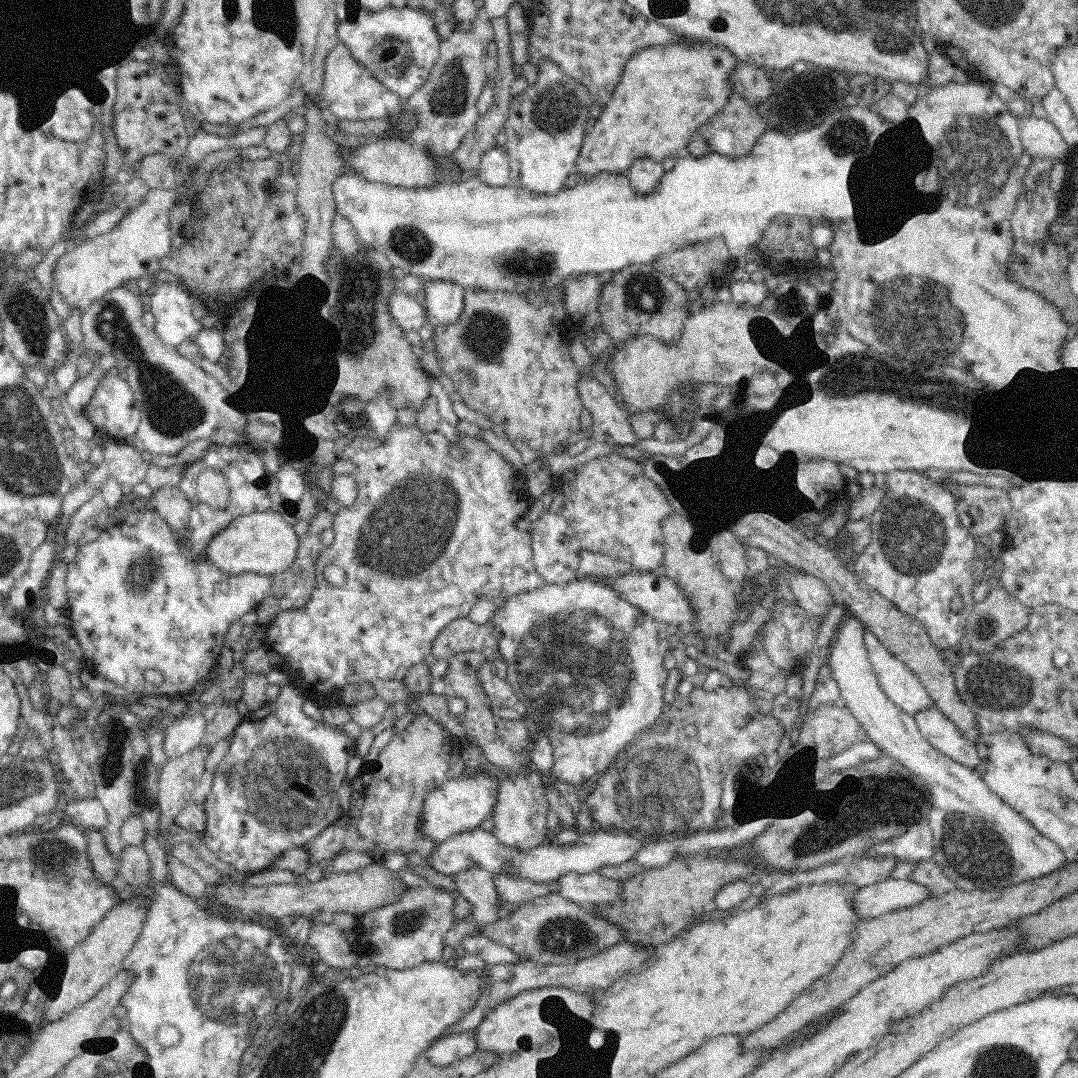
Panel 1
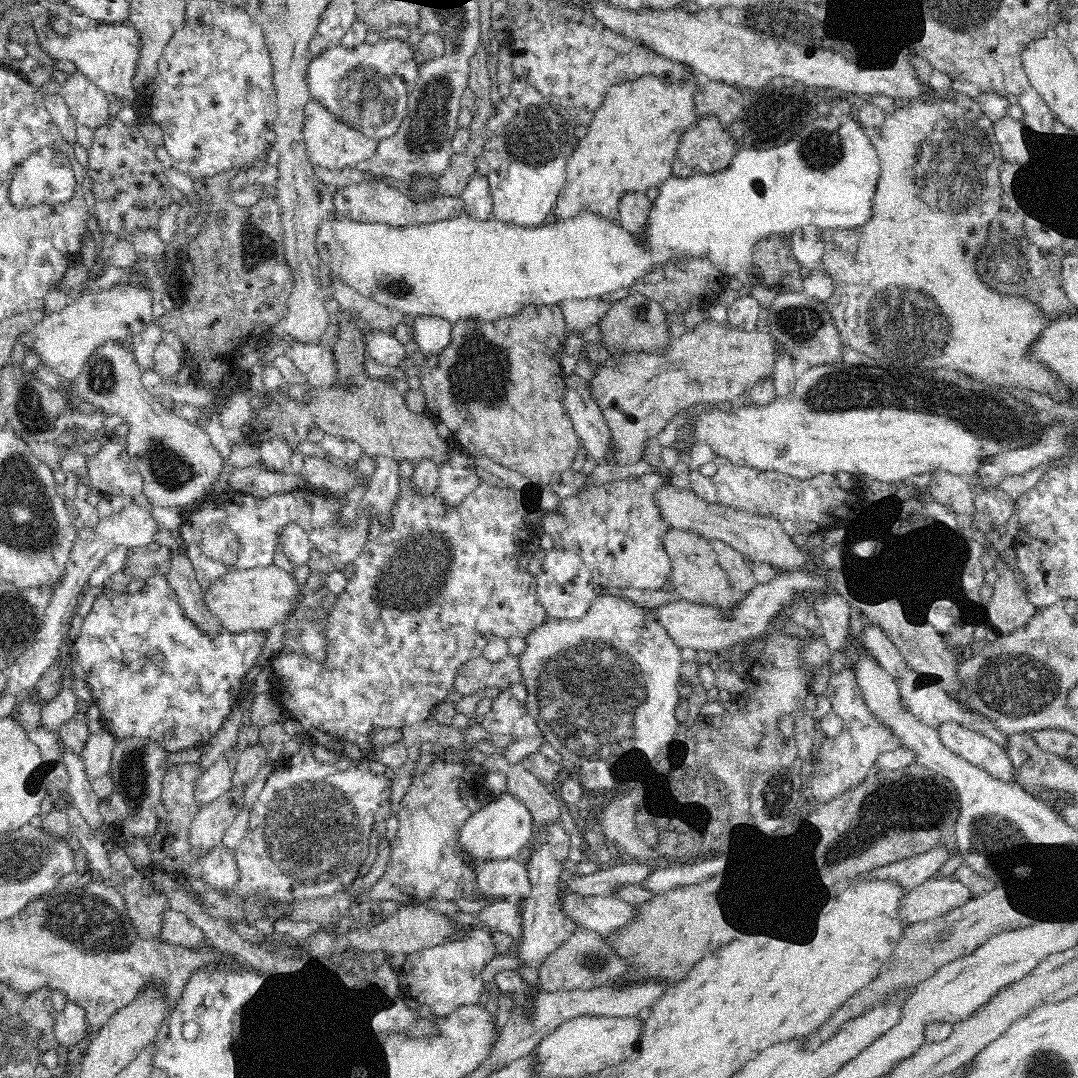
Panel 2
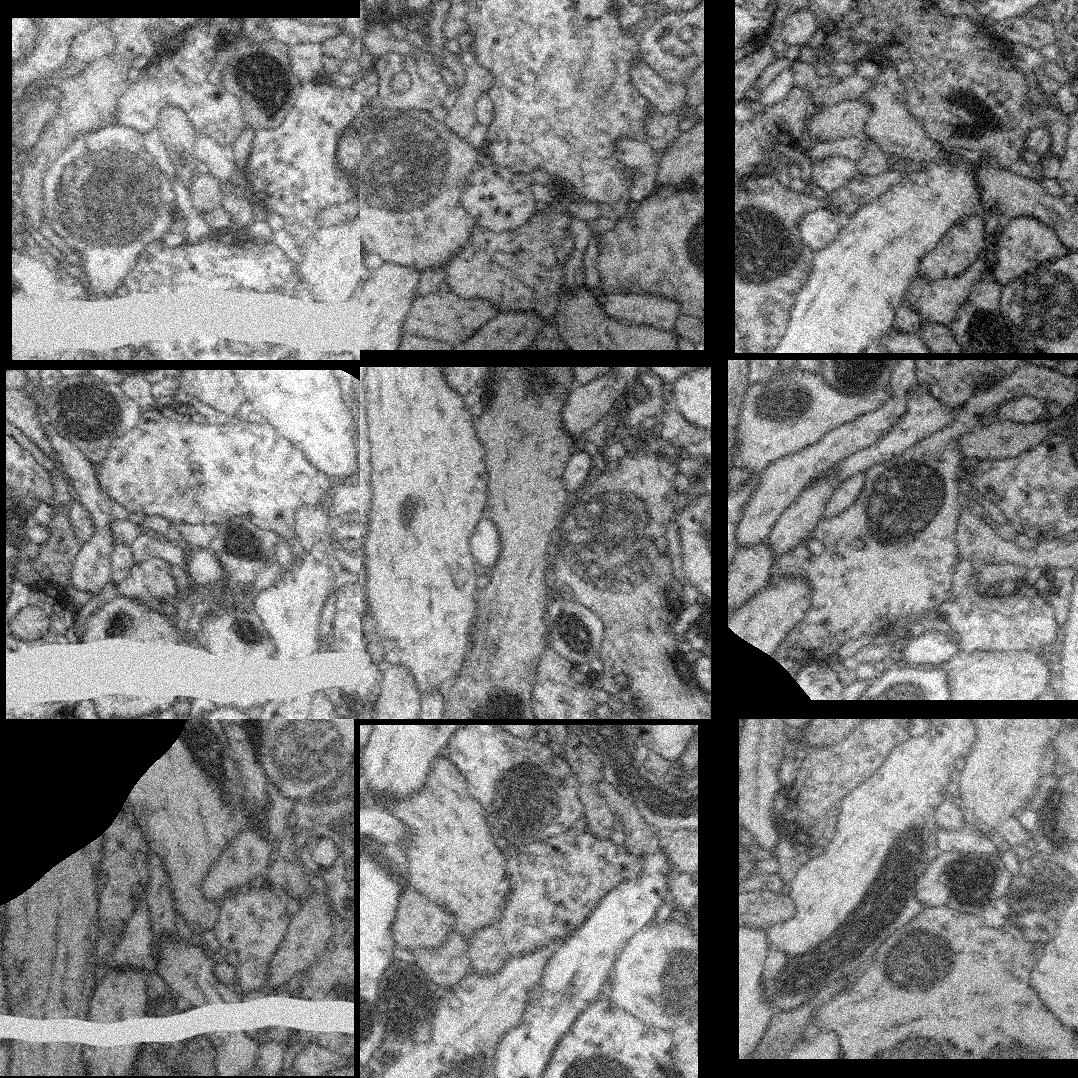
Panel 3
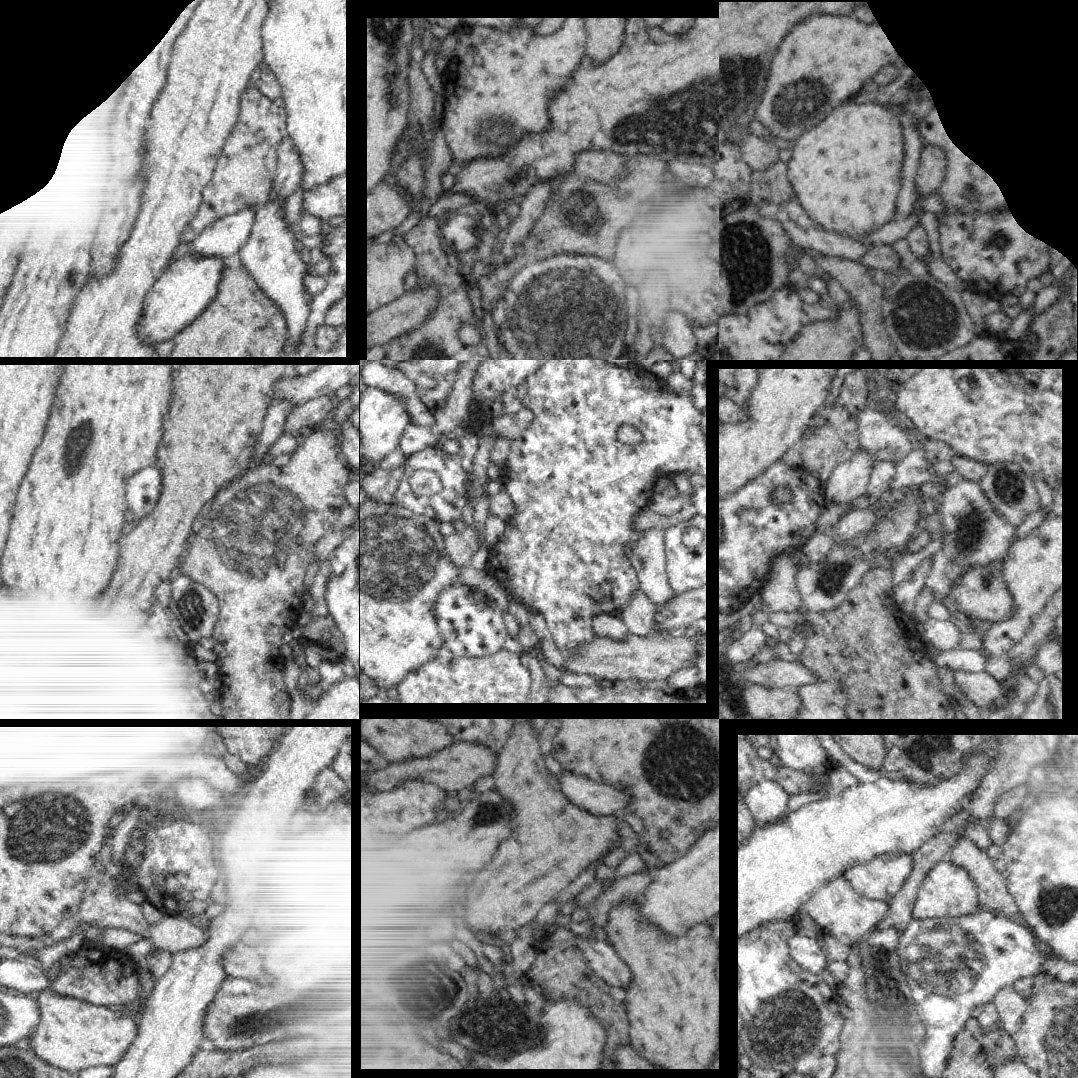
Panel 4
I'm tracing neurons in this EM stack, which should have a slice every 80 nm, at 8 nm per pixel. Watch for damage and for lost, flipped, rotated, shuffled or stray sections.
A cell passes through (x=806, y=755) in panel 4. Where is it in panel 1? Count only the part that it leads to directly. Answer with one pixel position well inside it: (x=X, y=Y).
(x=408, y=312)

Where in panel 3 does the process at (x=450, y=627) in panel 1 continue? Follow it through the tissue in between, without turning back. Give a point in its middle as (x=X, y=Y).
(x=461, y=118)

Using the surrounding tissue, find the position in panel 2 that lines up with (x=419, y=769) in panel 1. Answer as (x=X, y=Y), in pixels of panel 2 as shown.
(x=444, y=807)

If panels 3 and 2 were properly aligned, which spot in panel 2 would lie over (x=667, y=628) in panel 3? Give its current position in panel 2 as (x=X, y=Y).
(x=721, y=722)

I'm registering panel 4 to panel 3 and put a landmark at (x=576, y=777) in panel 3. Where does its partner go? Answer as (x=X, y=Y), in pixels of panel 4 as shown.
(x=841, y=1020)

